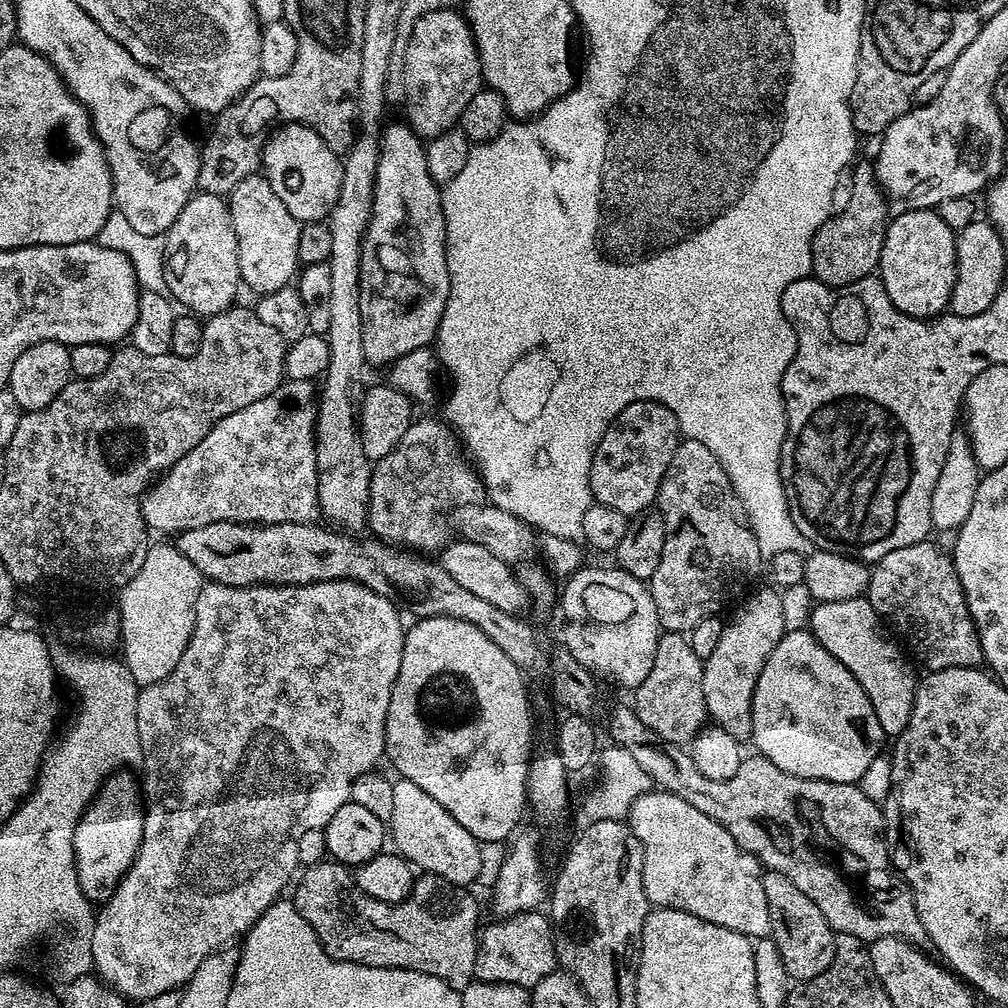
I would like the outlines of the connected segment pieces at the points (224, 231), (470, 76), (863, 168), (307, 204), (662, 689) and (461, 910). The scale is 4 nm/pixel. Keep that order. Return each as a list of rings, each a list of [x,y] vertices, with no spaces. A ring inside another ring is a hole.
[[[197,191],[186,202],[182,214],[168,227],[164,242],[164,265],[166,282],[171,299],[177,305],[185,304],[189,313],[200,318],[216,316],[237,303],[236,291],[242,288],[238,266],[238,238],[234,234],[234,222],[230,218],[228,201],[225,197],[209,192]]]
[[[455,7],[439,8],[427,12],[425,16],[417,16],[411,21],[412,33],[408,36],[408,45],[404,48],[402,63],[404,66],[404,106],[405,121],[420,139],[431,140],[447,130],[453,129],[472,100],[482,88],[480,56],[476,53],[476,40],[472,37],[472,27],[463,15],[456,13]]]
[[[871,163],[852,168],[853,189],[846,210],[828,217],[812,239],[811,275],[831,288],[841,288],[873,275],[879,269],[890,219],[890,200],[882,191]]]
[[[284,124],[265,139],[262,172],[270,186],[274,186],[274,194],[286,202],[286,210],[290,210],[294,219],[323,221],[338,202],[344,166],[338,153],[330,150],[317,132],[304,124]]]
[[[664,632],[659,637],[650,674],[634,689],[634,707],[638,718],[667,744],[687,745],[705,727],[710,713],[702,690],[703,673],[704,661],[694,654],[687,635]]]
[[[325,858],[319,864],[309,864],[303,869],[295,885],[294,903],[302,918],[310,922],[314,934],[322,942],[326,954],[335,960],[365,964],[375,968],[401,968],[430,974],[451,988],[463,990],[472,983],[476,971],[476,949],[478,933],[481,931],[480,908],[467,887],[451,884],[437,876],[421,875],[412,887],[412,895],[400,904],[387,904],[370,898],[357,886],[353,873],[343,864]]]

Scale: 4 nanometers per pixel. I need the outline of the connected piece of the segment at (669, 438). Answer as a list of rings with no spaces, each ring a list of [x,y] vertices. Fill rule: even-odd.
[[[639,400],[622,410],[618,418],[602,434],[598,446],[594,450],[594,458],[590,462],[590,490],[595,503],[610,506],[610,510],[618,510],[618,514],[626,517],[637,516],[657,503],[660,495],[660,483],[666,474],[666,466],[670,466],[670,458],[674,458],[674,450],[680,444],[682,433],[678,426],[678,418],[666,406],[656,400]]]

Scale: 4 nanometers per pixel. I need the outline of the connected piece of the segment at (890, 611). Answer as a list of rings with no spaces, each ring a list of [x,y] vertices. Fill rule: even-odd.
[[[932,542],[902,546],[902,550],[890,550],[882,559],[871,565],[868,573],[866,598],[885,621],[888,620],[904,635],[903,643],[912,647],[912,652],[925,664],[925,669],[937,672],[943,668],[979,668],[984,664],[984,655],[964,591],[952,557],[947,551],[935,548]]]

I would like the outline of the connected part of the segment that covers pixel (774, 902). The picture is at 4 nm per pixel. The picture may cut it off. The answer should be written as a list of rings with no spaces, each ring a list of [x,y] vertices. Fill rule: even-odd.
[[[765,871],[760,881],[772,923],[770,938],[778,946],[778,954],[782,954],[782,966],[786,966],[793,981],[818,978],[834,958],[836,933],[832,931],[830,922],[822,918],[822,910],[818,910],[818,906],[814,906],[814,902],[810,902],[810,898],[806,898],[806,894],[786,878],[786,874]]]

